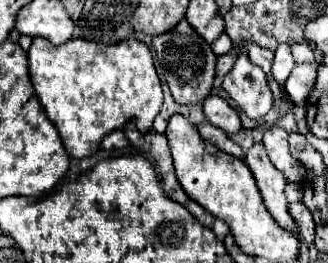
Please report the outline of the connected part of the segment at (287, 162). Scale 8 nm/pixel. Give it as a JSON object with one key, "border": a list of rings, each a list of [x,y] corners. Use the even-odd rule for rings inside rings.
{"border":[[[270,127],[264,131],[264,139],[262,139],[268,157],[272,161],[272,165],[276,169],[280,169],[286,177],[286,181],[292,183],[302,183],[306,177],[306,169],[302,167],[302,163],[298,163],[298,159],[294,159],[288,151],[288,133],[280,127]]]}

